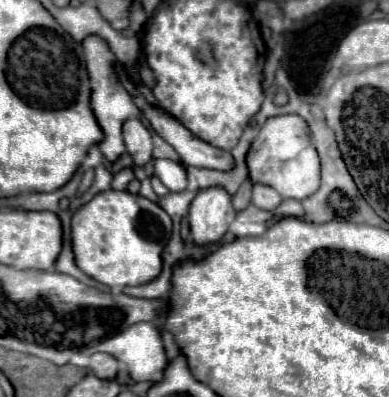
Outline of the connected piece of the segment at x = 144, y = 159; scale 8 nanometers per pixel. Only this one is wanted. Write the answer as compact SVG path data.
M126 119L122 125L126 151L132 155L136 165L146 165L152 159L152 135L140 119Z

